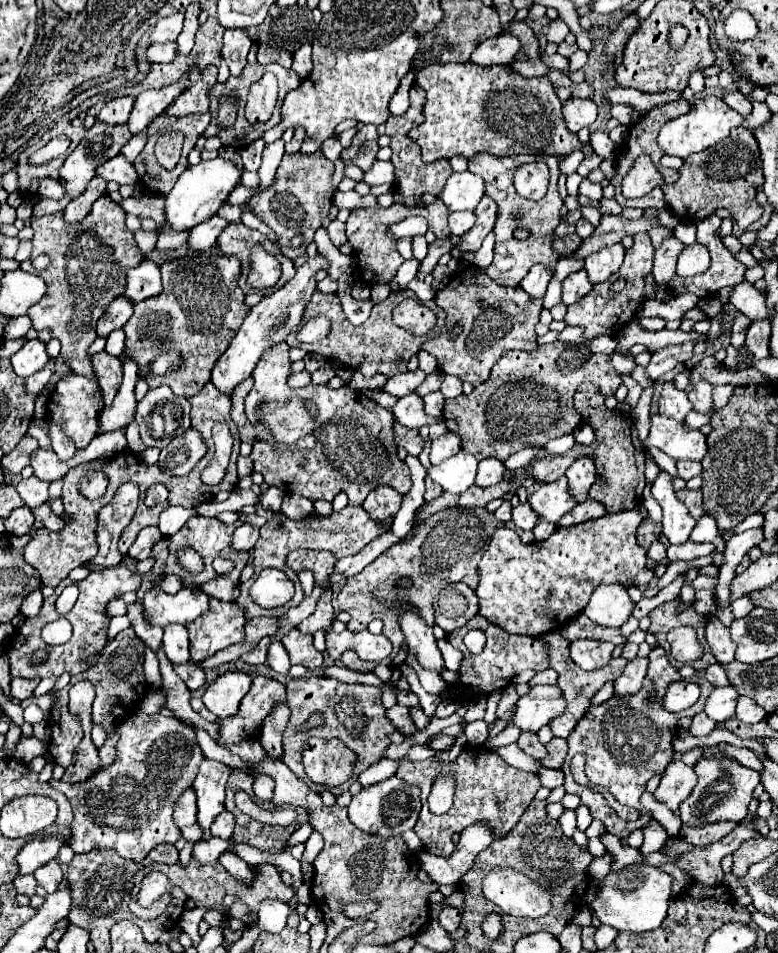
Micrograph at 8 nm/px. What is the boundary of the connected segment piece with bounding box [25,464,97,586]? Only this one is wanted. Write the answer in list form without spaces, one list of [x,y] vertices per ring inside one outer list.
[[[81,464],[77,468],[71,468],[69,474],[63,478],[63,504],[65,504],[65,512],[71,516],[71,524],[65,524],[65,528],[61,532],[51,532],[51,530],[37,530],[37,534],[31,538],[31,542],[25,548],[25,560],[29,562],[29,566],[33,566],[39,576],[41,582],[45,586],[57,586],[61,580],[65,580],[69,576],[69,572],[77,566],[87,564],[93,554],[95,554],[95,532],[89,532],[89,500],[83,498],[77,490],[77,478],[85,476],[85,472],[89,470],[89,464]]]

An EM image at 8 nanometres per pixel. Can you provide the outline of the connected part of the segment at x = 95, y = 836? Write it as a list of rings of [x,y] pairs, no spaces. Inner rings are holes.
[[[141,710],[127,716],[121,724],[117,756],[111,766],[101,768],[81,784],[49,780],[49,784],[71,802],[75,814],[71,826],[73,852],[83,854],[95,848],[111,848],[123,858],[143,862],[157,844],[175,844],[175,840],[181,838],[181,832],[171,818],[173,806],[177,798],[191,788],[203,758],[205,754],[197,744],[193,728],[183,726],[177,718],[145,714]],[[147,748],[149,762],[141,762]]]

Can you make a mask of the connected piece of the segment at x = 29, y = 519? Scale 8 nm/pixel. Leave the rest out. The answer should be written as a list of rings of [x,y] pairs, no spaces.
[[[27,506],[23,508],[17,508],[15,512],[11,512],[11,516],[5,520],[5,528],[9,534],[15,534],[15,536],[23,536],[27,534],[31,528],[33,528],[33,514]]]

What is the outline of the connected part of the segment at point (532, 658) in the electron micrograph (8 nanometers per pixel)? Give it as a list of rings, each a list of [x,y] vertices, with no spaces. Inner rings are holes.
[[[475,616],[471,618],[471,622],[467,622],[467,626],[455,630],[455,634],[447,634],[445,640],[449,640],[457,650],[463,652],[463,660],[461,660],[461,668],[457,670],[459,672],[459,682],[453,684],[451,688],[467,688],[471,690],[471,694],[481,694],[481,696],[489,696],[493,690],[499,690],[499,688],[507,688],[509,682],[513,682],[513,678],[517,674],[521,674],[523,670],[531,668],[535,672],[541,672],[541,670],[547,670],[549,668],[549,662],[547,662],[547,650],[545,646],[539,642],[539,640],[533,640],[533,638],[527,638],[527,636],[509,636],[505,630],[501,630],[499,626],[493,626],[487,618],[483,616]],[[473,628],[479,628],[487,634],[487,644],[483,648],[481,654],[471,654],[465,644],[463,644],[463,636],[473,630]]]

